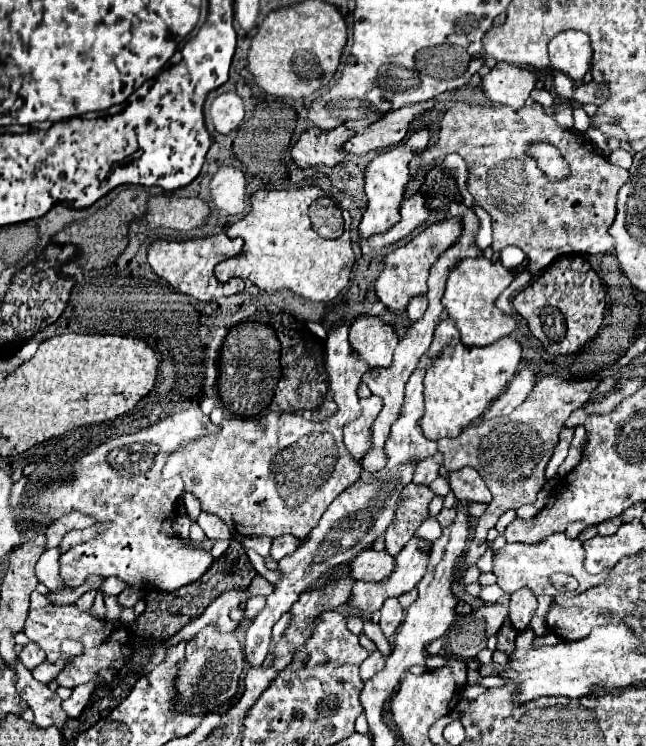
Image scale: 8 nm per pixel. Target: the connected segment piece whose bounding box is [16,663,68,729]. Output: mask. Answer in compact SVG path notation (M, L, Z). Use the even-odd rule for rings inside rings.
M22 663L16 665L16 681L18 681L16 683L18 693L34 711L34 717L36 717L34 723L38 727L46 729L46 727L56 725L60 729L66 723L68 715L60 707L62 699L54 691L50 691L44 683L36 681Z

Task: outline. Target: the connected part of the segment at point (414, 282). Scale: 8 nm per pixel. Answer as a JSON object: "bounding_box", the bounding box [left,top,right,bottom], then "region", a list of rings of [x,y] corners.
{"bounding_box":[376,217,462,313],"region":[[[456,217],[444,219],[440,223],[426,227],[408,245],[402,245],[402,247],[394,249],[390,255],[386,255],[386,267],[376,281],[376,297],[378,297],[378,301],[382,301],[388,307],[390,313],[406,311],[406,305],[412,297],[424,295],[428,291],[428,285],[426,285],[428,271],[430,271],[432,263],[460,237],[460,231],[462,231],[460,227],[462,227],[462,223]]]}

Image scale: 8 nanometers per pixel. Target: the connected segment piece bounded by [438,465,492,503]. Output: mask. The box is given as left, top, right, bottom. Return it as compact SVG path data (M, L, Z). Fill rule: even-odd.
M444 465L440 467L438 475L446 477L450 483L450 491L454 493L456 501L490 501L490 491L486 489L486 483L482 477L478 477L476 469L458 469L458 471L448 471Z

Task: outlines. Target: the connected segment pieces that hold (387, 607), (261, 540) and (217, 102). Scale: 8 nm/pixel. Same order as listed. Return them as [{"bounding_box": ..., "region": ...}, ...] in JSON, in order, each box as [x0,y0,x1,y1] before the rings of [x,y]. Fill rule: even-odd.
[{"bounding_box":[380,599,404,639],"region":[[[390,599],[390,601],[384,601],[384,605],[382,605],[382,609],[380,609],[380,611],[382,611],[382,619],[380,619],[382,633],[390,639],[390,637],[396,633],[398,625],[402,623],[404,609],[400,607],[398,599]]]},{"bounding_box":[244,536,273,557],"region":[[[267,536],[246,537],[244,540],[244,547],[246,549],[254,549],[262,557],[269,555],[270,547],[273,539]]]},{"bounding_box":[210,93,244,133],"region":[[[222,93],[212,101],[210,117],[218,133],[230,133],[244,119],[244,103],[236,93]]]}]

